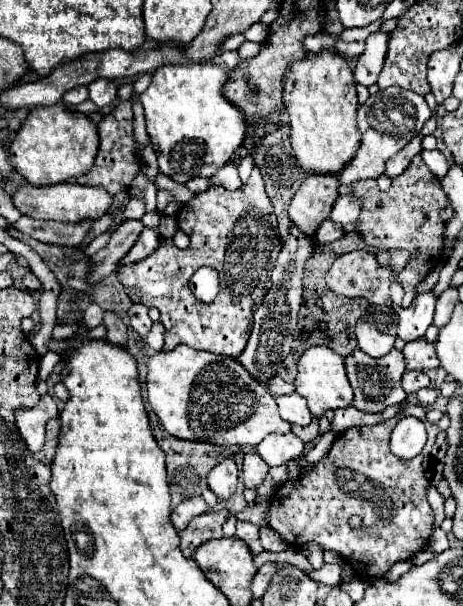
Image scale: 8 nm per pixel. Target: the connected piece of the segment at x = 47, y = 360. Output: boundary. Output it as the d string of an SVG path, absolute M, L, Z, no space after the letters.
M48 351L39 358L38 379L45 381L53 372L55 365L60 361L60 355Z

